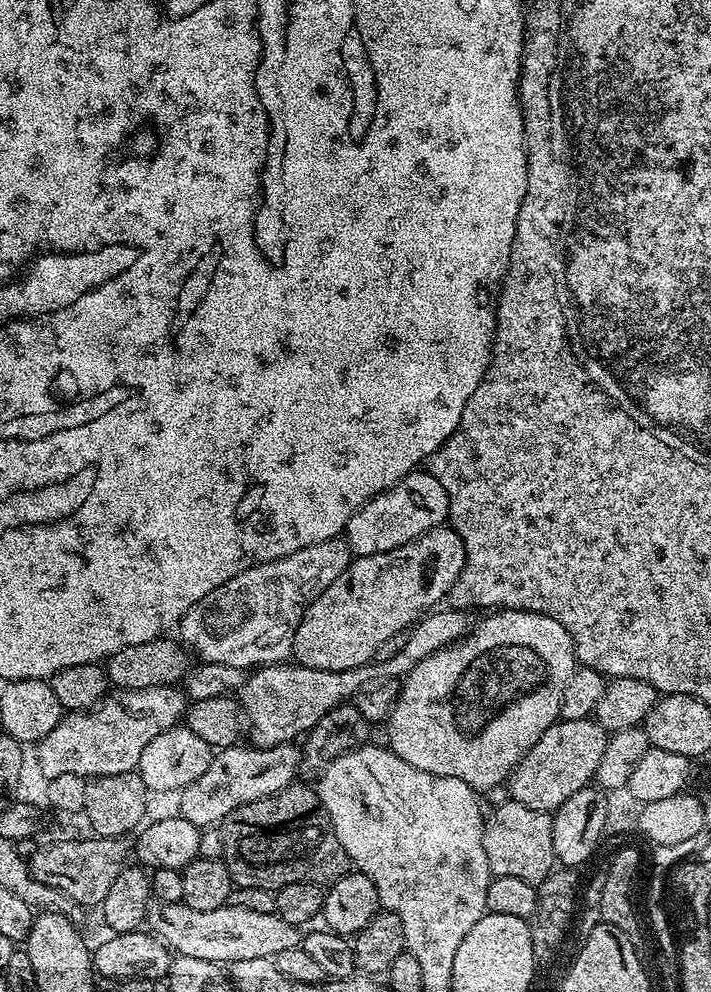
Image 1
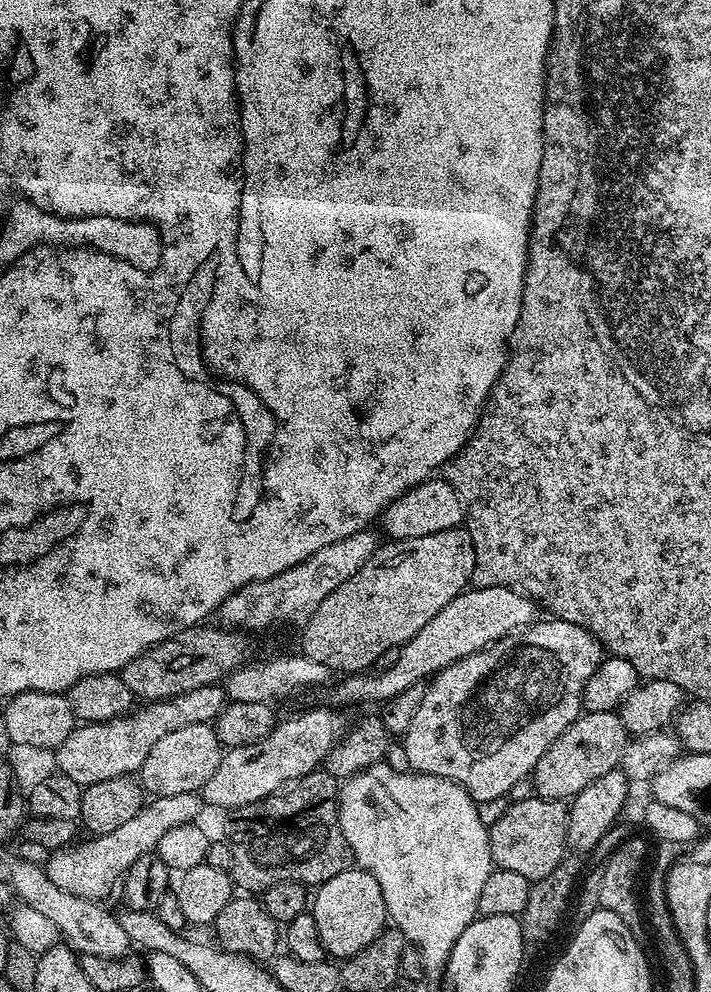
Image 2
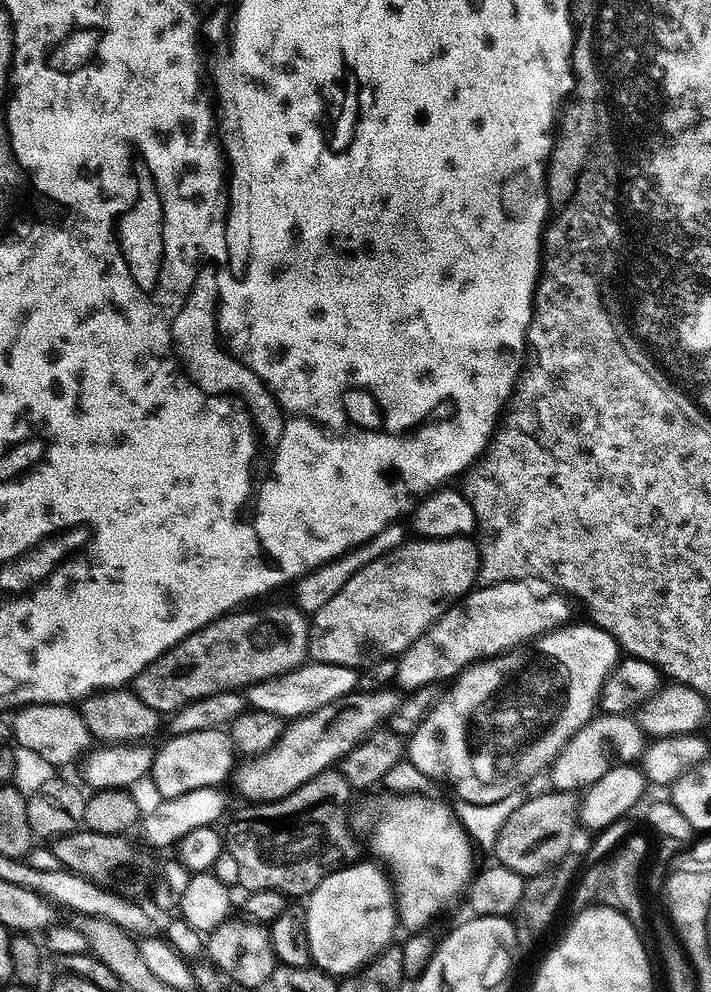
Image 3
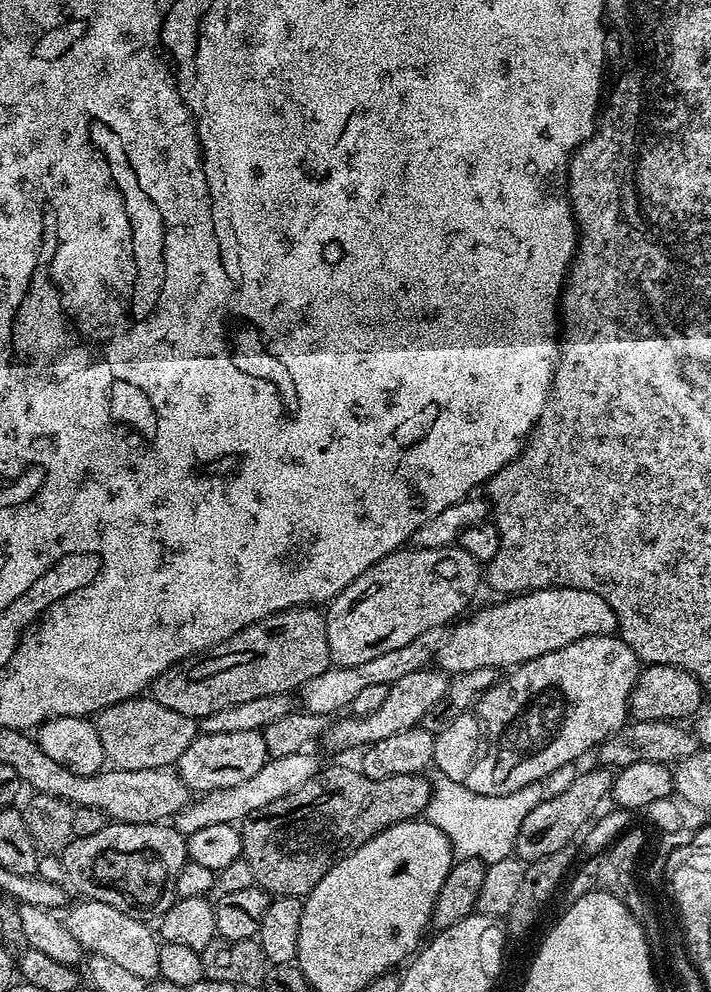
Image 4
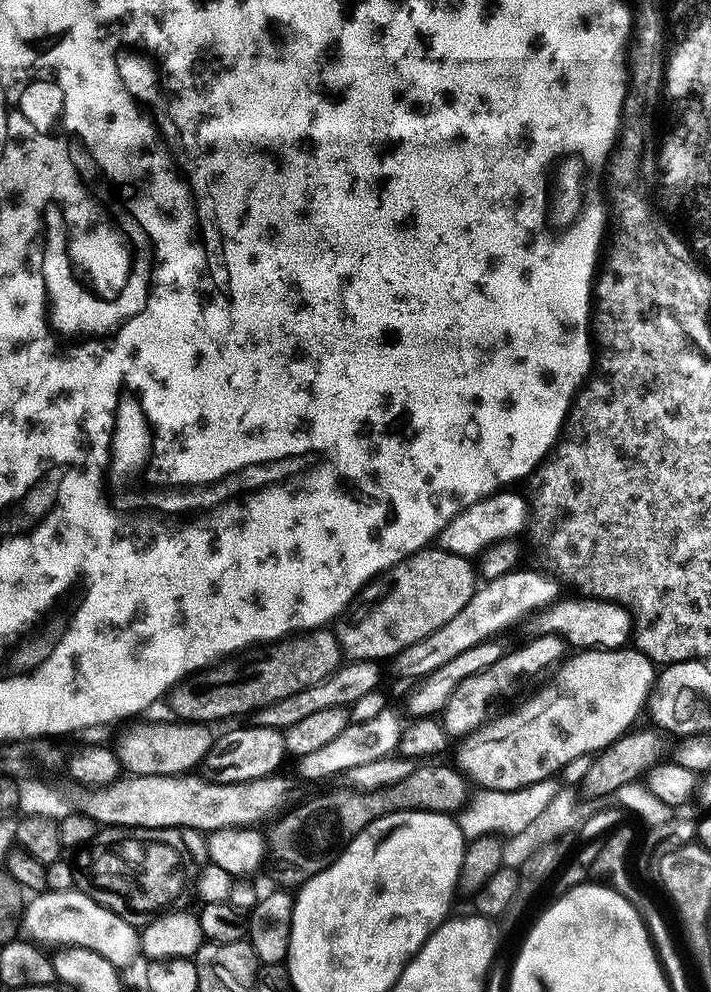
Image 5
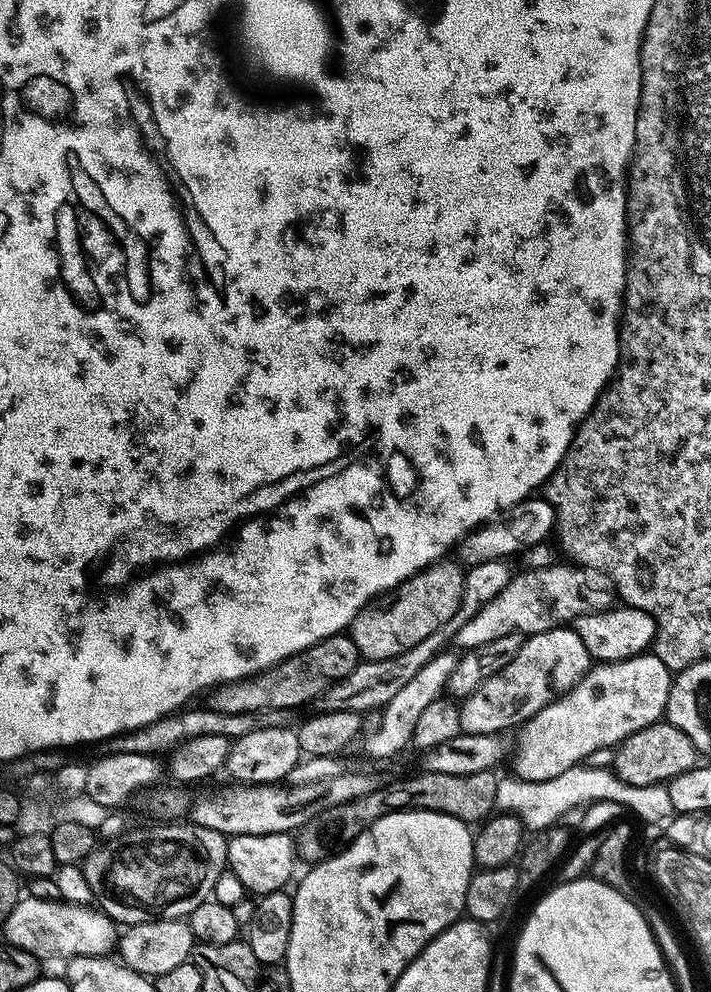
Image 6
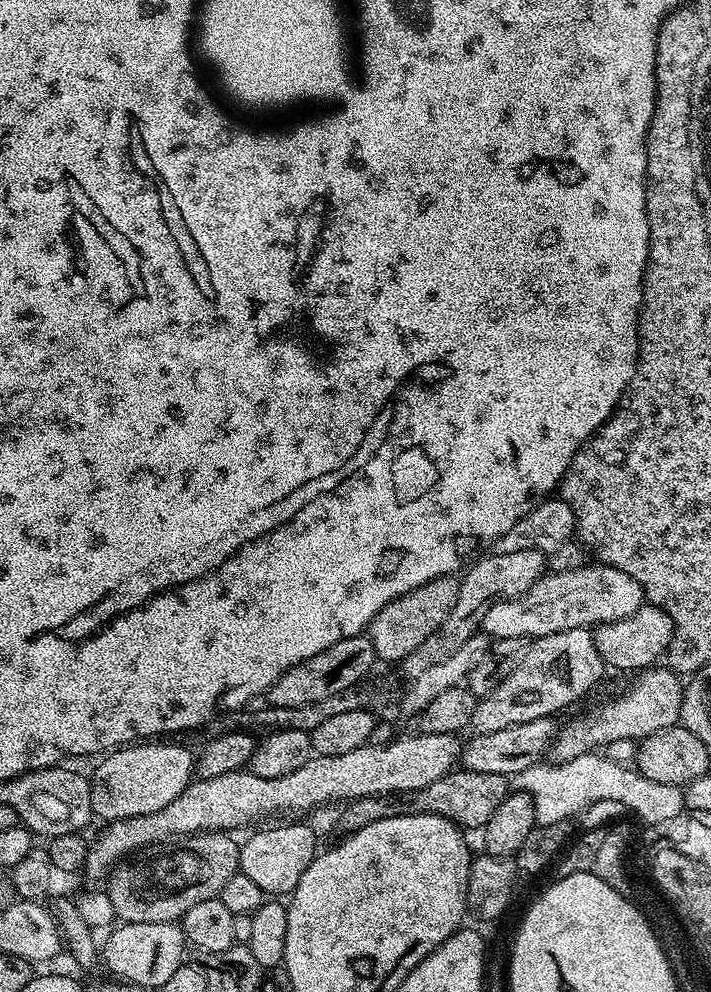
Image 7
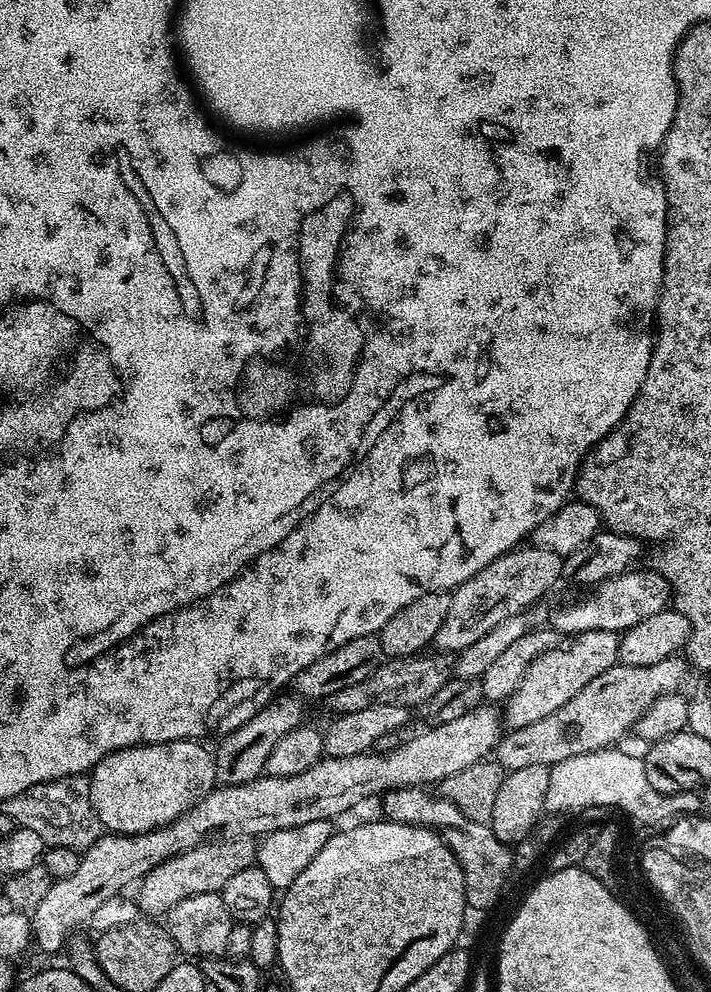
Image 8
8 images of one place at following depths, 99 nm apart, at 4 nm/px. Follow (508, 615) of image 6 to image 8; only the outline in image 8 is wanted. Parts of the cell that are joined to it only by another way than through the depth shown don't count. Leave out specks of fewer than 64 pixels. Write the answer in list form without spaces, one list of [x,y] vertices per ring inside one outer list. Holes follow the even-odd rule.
[[[629,570],[621,576],[604,580],[591,589],[590,596],[584,596],[573,604],[562,605],[553,614],[550,626],[564,638],[590,630],[610,630],[623,634],[638,626],[638,622],[642,622],[643,618],[650,618],[651,614],[665,611],[672,596],[668,583],[655,570],[650,572],[651,575],[640,571]]]

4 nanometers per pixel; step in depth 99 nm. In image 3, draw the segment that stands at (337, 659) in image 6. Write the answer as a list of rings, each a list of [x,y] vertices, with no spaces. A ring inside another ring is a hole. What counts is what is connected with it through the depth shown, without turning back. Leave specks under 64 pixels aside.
[[[292,602],[256,607],[260,606],[248,606],[220,616],[194,634],[182,638],[182,642],[154,658],[142,674],[132,679],[130,691],[142,698],[150,710],[175,714],[187,704],[210,698],[212,694],[246,690],[252,684],[304,665],[309,659],[310,642],[310,620],[306,612]]]

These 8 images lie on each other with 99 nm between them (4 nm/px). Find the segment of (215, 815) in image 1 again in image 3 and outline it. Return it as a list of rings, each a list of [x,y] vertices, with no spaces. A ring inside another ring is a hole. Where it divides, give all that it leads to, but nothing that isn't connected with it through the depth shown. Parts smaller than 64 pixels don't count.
[[[395,687],[392,688],[380,688],[377,692],[357,690],[351,692],[349,696],[338,698],[338,702],[330,702],[330,706],[322,706],[322,710],[314,710],[314,714],[306,714],[291,721],[285,727],[282,738],[273,748],[261,756],[245,759],[235,769],[234,781],[236,780],[237,788],[244,794],[245,801],[281,800],[286,794],[298,790],[298,786],[302,786],[310,778],[314,778],[318,774],[329,771],[333,766],[339,765],[344,756],[350,754],[350,750],[354,750],[354,746],[361,744],[372,732],[385,727],[389,723],[388,719],[399,710],[399,694],[401,695],[401,693]]]

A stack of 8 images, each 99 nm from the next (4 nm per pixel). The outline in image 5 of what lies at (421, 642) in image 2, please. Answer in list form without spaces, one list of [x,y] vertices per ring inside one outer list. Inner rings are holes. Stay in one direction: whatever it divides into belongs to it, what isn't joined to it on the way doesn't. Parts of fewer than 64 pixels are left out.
[[[583,594],[573,595],[573,600],[557,599],[556,603],[533,612],[527,617],[528,636],[561,636],[565,645],[576,650],[589,648],[623,648],[633,639],[632,615],[623,606],[609,600],[598,600]]]

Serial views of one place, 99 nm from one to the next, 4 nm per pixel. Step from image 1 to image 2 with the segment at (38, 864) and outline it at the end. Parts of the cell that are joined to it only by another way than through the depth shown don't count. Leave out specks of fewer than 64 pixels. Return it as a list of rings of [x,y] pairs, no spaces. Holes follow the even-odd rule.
[[[195,792],[157,796],[149,799],[136,816],[119,826],[118,829],[101,836],[93,835],[82,844],[73,843],[67,848],[55,849],[49,855],[46,871],[54,886],[62,886],[70,894],[87,900],[103,901],[103,896],[112,892],[112,887],[121,883],[122,877],[132,863],[143,855],[151,853],[158,844],[158,838],[174,826],[193,823],[202,809],[202,800]]]

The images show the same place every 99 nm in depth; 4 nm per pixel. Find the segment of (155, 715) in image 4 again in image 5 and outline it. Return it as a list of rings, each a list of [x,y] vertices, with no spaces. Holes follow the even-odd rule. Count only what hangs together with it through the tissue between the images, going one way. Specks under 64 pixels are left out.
[[[141,719],[139,722],[127,725],[129,728],[117,738],[116,744],[114,743],[114,751],[125,773],[133,776],[145,776],[146,774],[182,776],[203,765],[206,754],[212,749],[214,743],[214,732],[208,729],[211,727],[204,722],[167,719]]]

